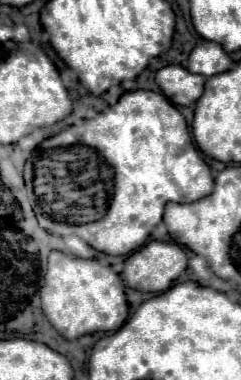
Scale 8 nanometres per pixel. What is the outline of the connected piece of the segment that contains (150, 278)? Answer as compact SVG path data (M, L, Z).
M149 241L135 251L123 269L123 281L131 289L161 293L187 269L187 255L177 243Z

